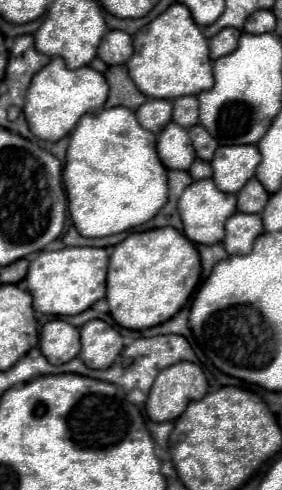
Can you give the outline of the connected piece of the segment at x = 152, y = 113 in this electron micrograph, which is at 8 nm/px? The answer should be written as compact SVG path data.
M148 99L144 105L136 109L136 117L140 125L152 133L160 133L172 117L172 101L168 99Z

